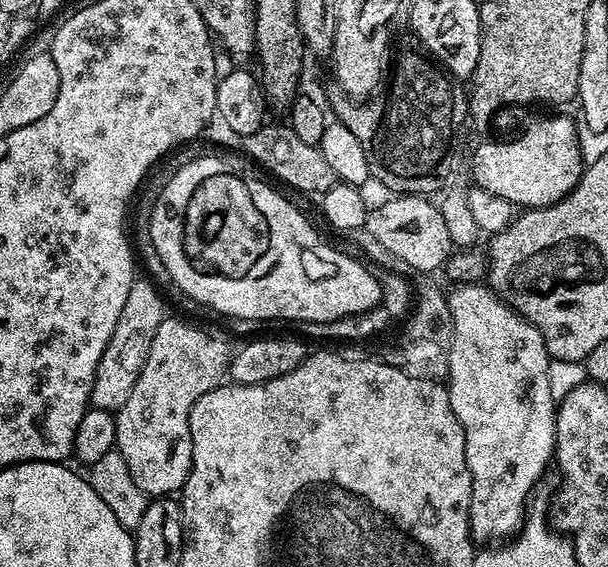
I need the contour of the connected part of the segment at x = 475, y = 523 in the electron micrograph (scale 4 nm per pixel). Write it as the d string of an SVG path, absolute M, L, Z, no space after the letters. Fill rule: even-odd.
M457 283L448 290L447 293L449 307L451 311L451 327L453 328L453 338L451 339L449 355L449 371L447 376L447 388L451 407L463 427L465 436L465 462L471 471L471 507L469 508L469 534L474 542L489 541L485 543L501 543L512 538L520 530L527 512L527 506L534 496L533 488L537 485L537 480L545 473L545 468L550 468L555 457L557 448L557 405L551 395L551 387L547 383L547 367L550 363L550 355L547 347L543 343L543 335L527 319L523 319L505 301L501 300L488 284L485 283Z

